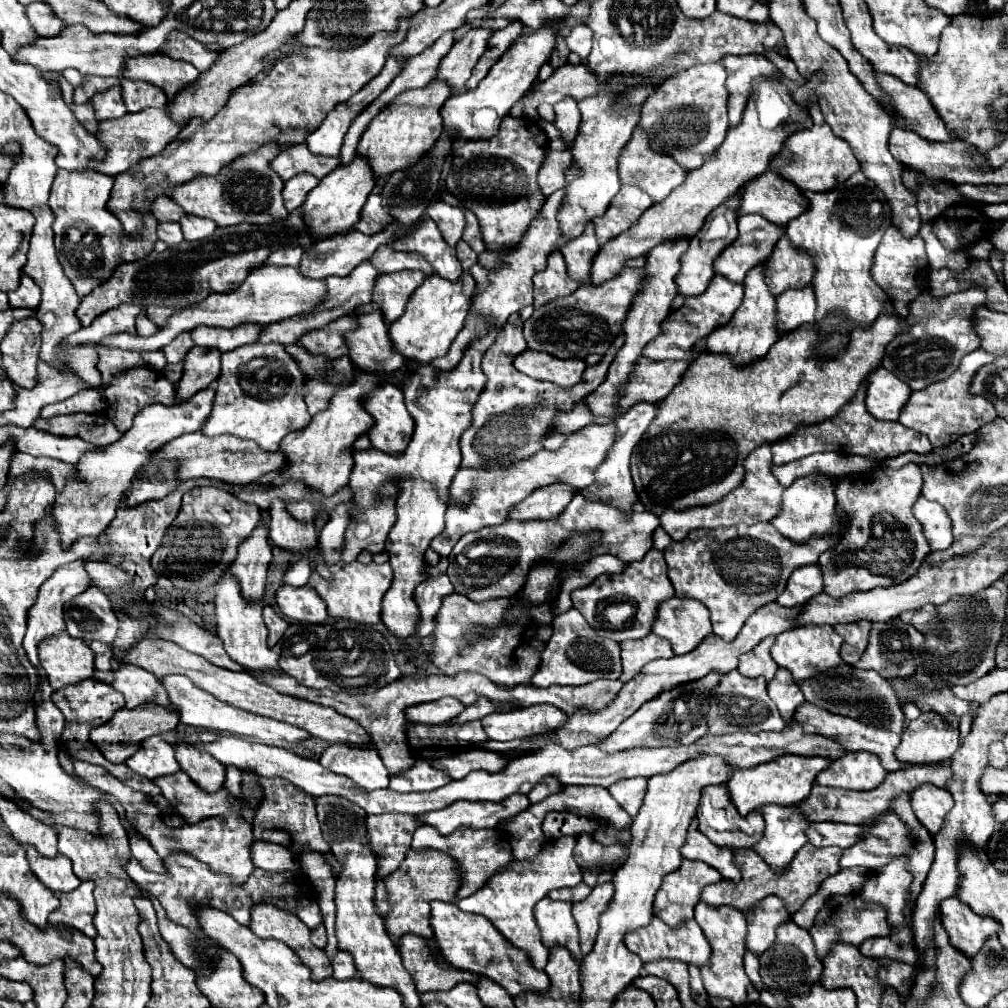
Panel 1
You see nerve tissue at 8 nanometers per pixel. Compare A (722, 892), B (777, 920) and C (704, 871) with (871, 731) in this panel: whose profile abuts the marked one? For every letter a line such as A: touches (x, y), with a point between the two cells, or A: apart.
A: apart
B: apart
C: apart

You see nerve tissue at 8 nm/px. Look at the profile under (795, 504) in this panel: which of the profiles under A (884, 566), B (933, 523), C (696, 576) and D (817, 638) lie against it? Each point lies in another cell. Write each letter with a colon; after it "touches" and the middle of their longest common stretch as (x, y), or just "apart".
A: touches (833, 494)
B: apart
C: touches (799, 543)
D: apart

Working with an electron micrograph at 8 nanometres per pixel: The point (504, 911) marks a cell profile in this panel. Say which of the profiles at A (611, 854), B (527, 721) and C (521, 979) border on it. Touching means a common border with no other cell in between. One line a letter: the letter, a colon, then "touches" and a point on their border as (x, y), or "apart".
A: touches (573, 852)
B: apart
C: touches (500, 934)

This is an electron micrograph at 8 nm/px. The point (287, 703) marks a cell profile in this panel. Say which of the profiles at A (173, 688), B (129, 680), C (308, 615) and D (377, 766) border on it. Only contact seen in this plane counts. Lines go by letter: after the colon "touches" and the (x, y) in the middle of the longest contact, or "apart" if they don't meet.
A: touches (236, 706)
B: touches (145, 669)
C: apart
D: touches (344, 744)

